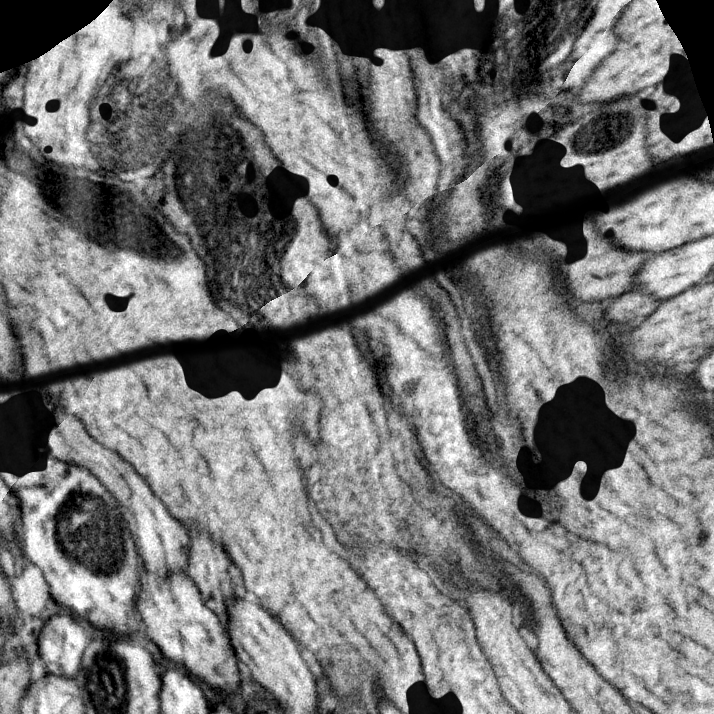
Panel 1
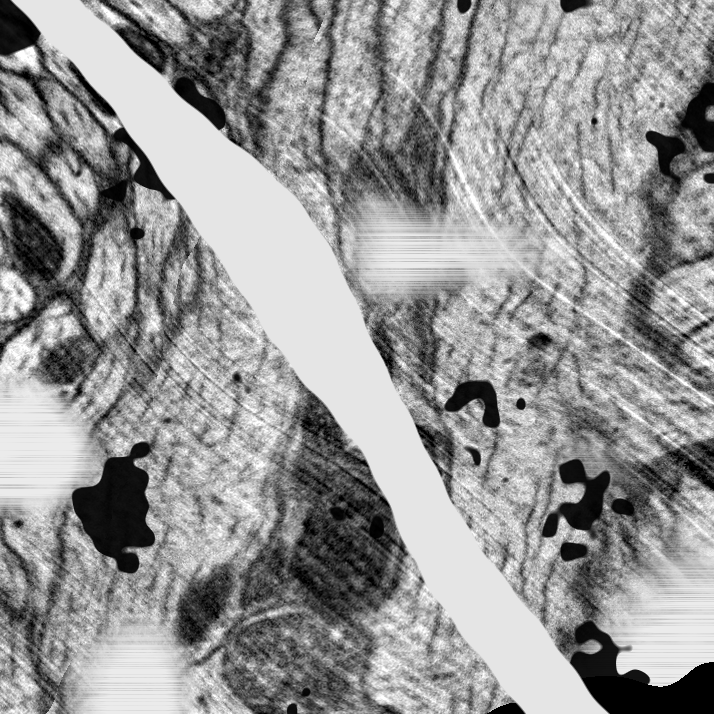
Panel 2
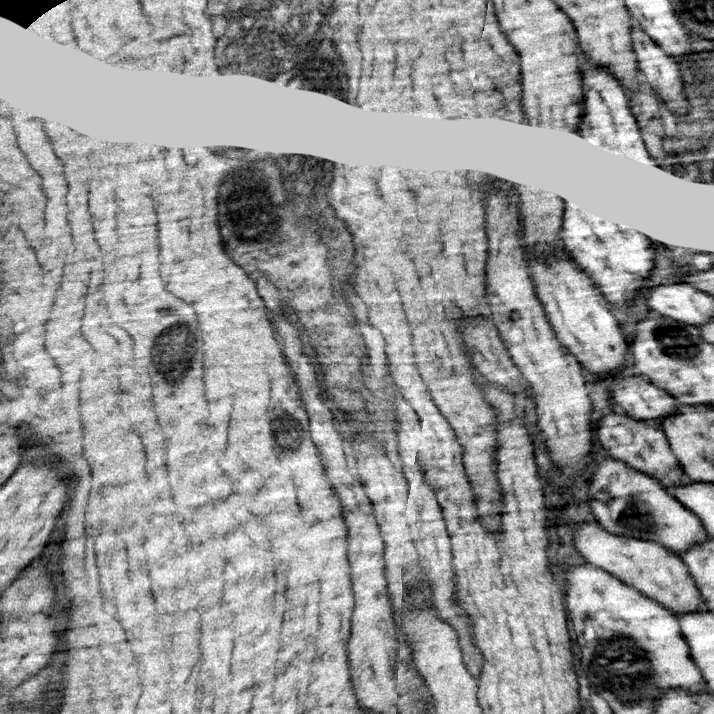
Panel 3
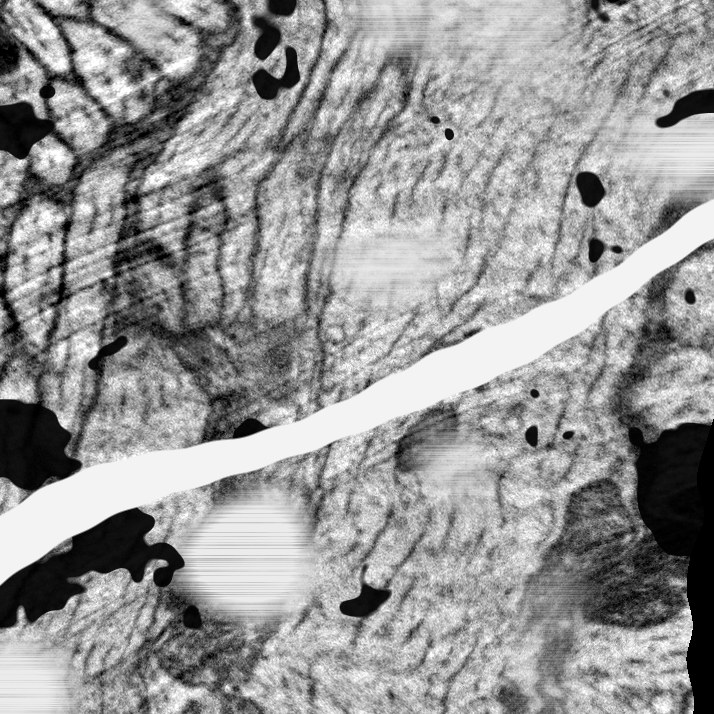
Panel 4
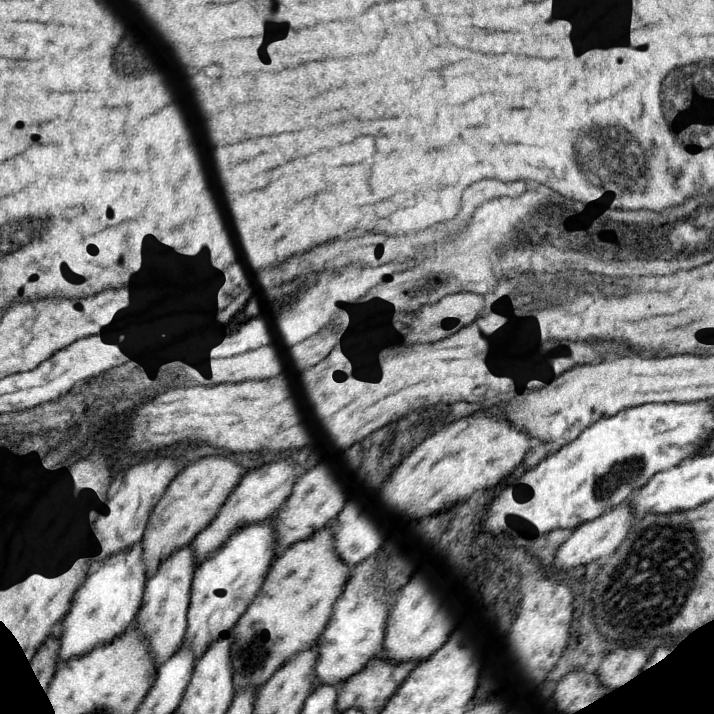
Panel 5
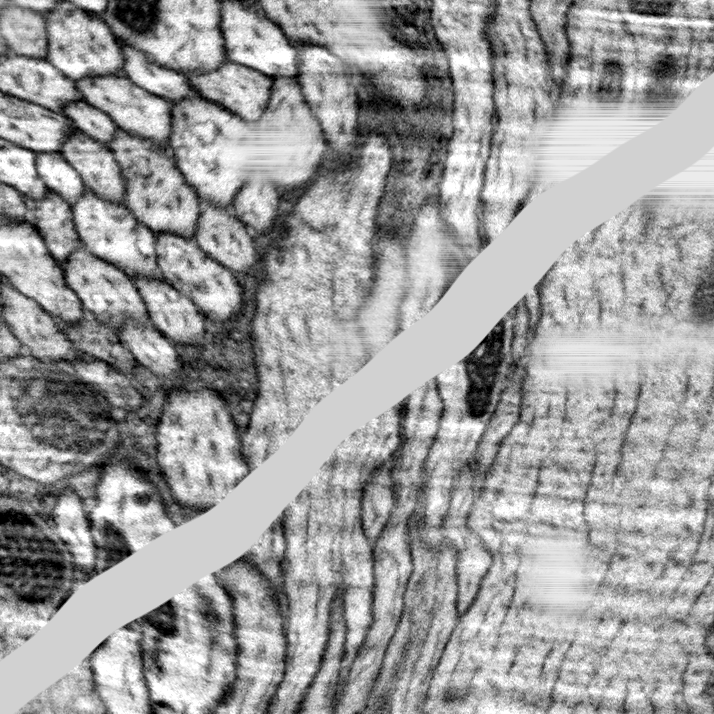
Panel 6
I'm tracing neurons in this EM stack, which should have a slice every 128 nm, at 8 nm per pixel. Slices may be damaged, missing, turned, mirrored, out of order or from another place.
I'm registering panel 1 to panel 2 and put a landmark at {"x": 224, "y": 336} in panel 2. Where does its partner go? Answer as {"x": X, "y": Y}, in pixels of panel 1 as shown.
{"x": 217, "y": 443}

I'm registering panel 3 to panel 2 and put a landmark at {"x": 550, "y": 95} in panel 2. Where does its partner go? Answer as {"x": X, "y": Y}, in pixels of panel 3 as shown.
{"x": 240, "y": 630}

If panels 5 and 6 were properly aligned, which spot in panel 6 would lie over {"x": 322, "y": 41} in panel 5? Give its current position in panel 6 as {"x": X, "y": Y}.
{"x": 680, "y": 469}

